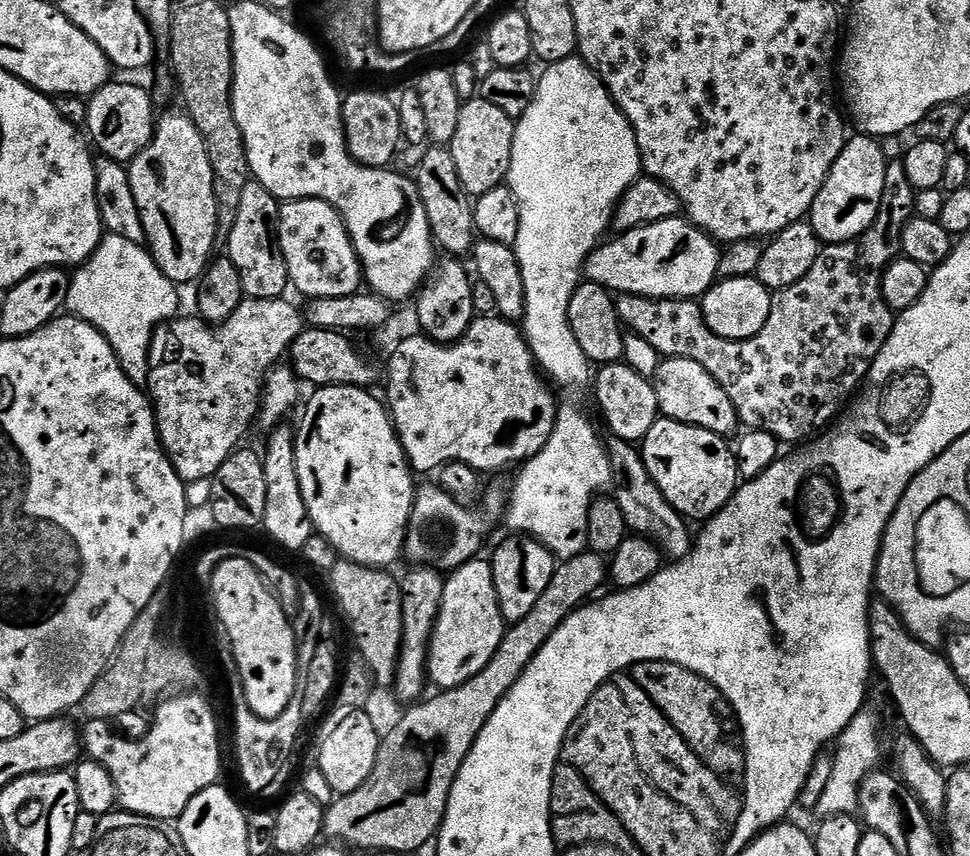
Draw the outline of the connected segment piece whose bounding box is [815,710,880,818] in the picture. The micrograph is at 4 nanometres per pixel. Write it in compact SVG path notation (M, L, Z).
M862 710L852 719L850 726L835 741L836 754L831 757L830 782L822 793L815 811L821 817L850 816L859 809L859 788L865 777L877 771L880 760L880 716L876 712Z

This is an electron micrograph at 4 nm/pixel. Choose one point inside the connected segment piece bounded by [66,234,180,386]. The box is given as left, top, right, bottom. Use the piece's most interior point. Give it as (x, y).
(120, 290)

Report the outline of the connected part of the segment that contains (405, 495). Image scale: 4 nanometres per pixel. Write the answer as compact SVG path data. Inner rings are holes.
M330 384L320 386L315 389L316 392L303 405L304 421L300 424L300 432L295 433L296 438L296 465L298 466L298 482L302 486L302 498L306 502L306 510L312 519L313 529L319 535L324 536L330 542L330 546L345 560L353 560L356 564L370 566L371 568L391 569L392 563L396 559L401 559L404 550L404 541L408 534L408 523L412 507L416 501L417 481L414 482L414 473L412 465L408 463L408 456L404 452L402 442L398 438L396 428L392 425L392 417L388 414L388 409L383 403L380 404L371 396L371 391L365 390L360 386L350 384Z

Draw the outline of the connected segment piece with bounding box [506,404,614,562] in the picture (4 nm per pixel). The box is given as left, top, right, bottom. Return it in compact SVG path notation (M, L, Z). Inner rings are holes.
M576 404L559 409L554 430L537 456L519 469L520 477L506 500L506 517L513 533L533 536L563 562L588 548L588 511L604 487L613 483L612 460L592 420Z

